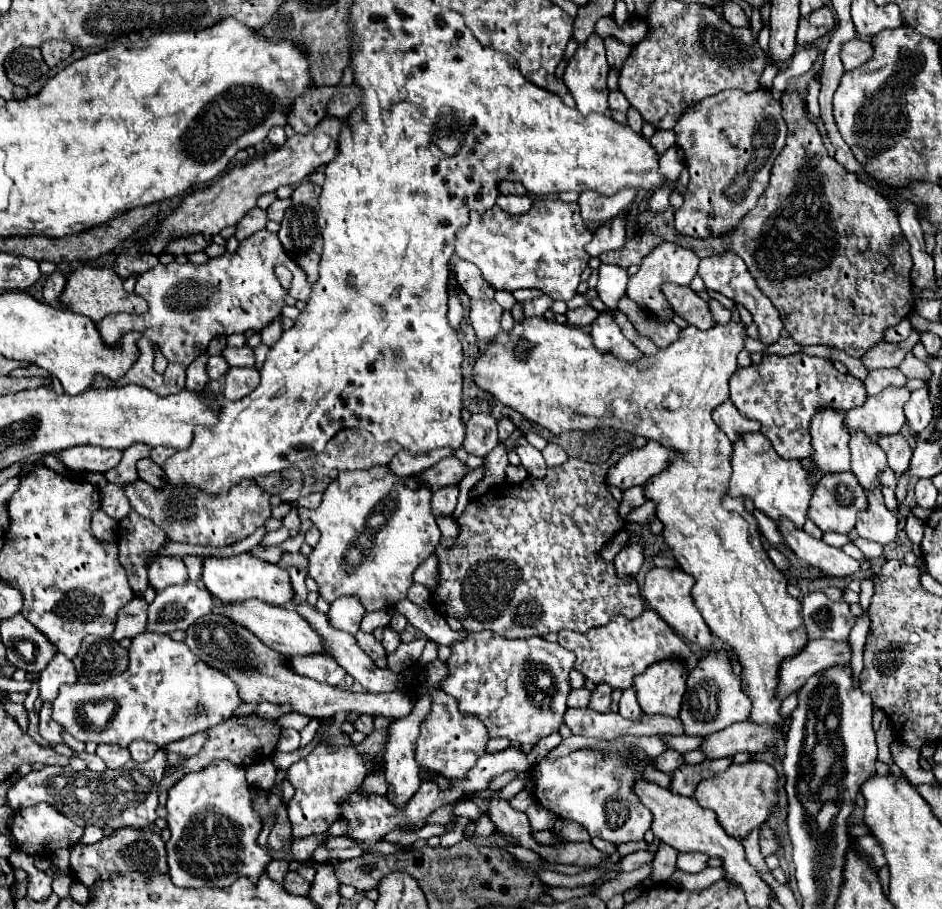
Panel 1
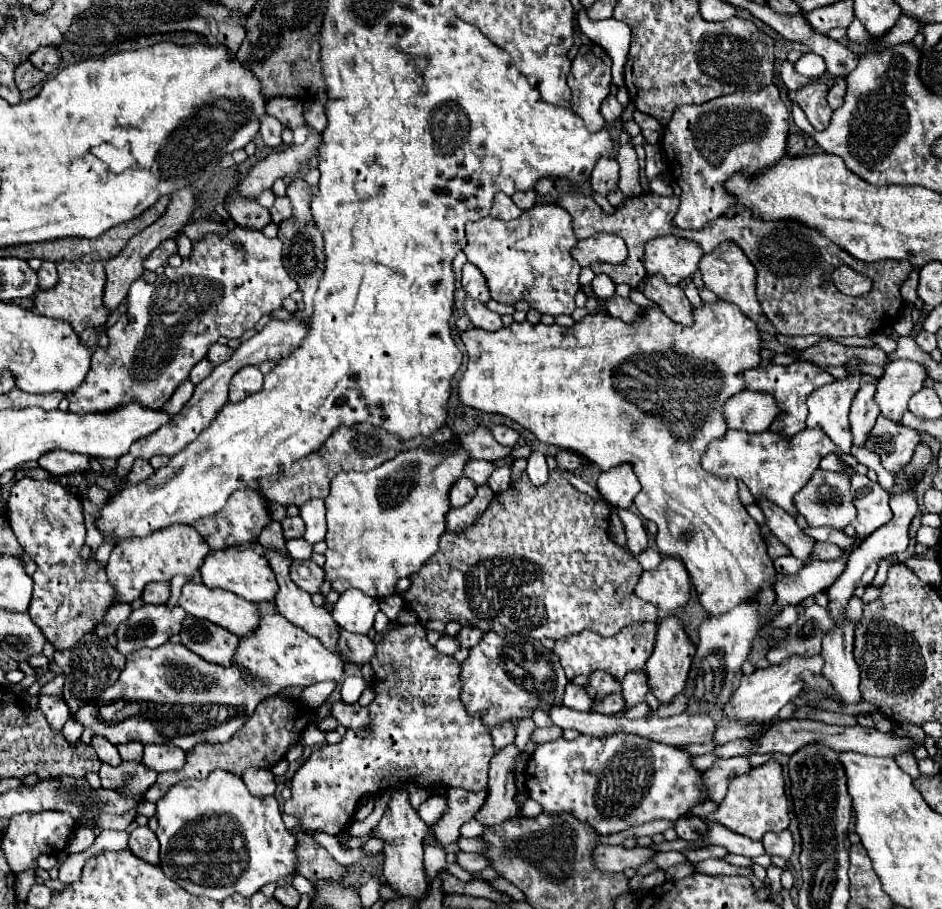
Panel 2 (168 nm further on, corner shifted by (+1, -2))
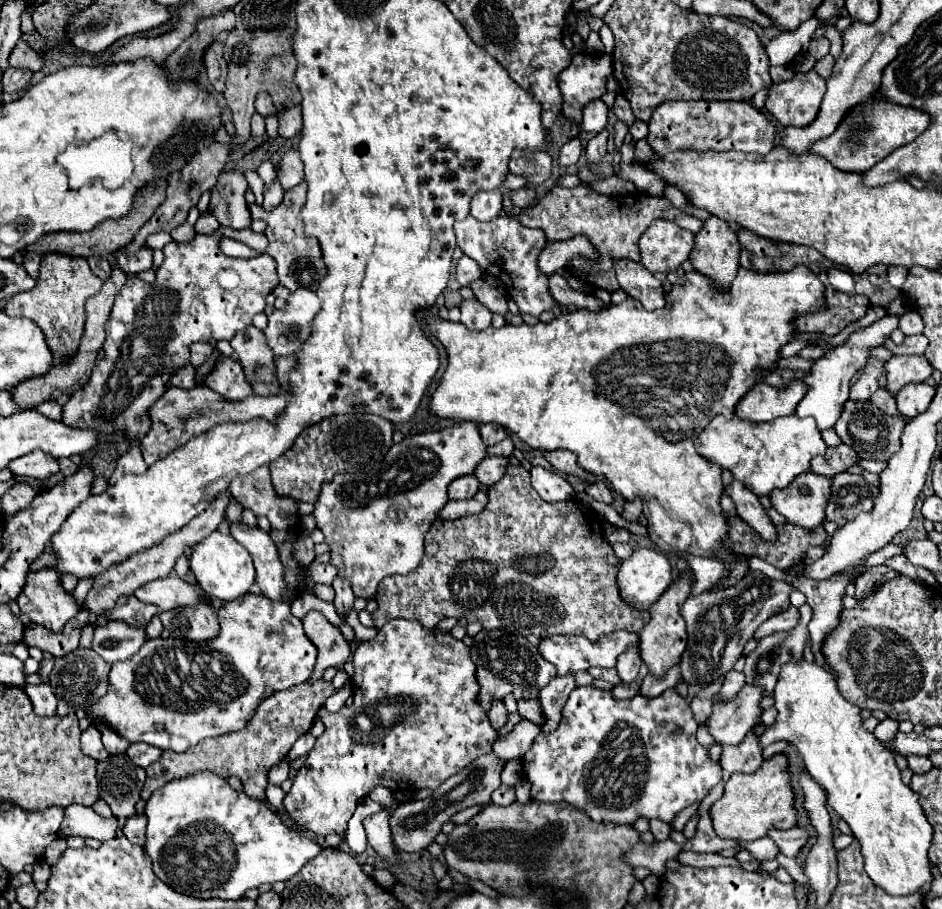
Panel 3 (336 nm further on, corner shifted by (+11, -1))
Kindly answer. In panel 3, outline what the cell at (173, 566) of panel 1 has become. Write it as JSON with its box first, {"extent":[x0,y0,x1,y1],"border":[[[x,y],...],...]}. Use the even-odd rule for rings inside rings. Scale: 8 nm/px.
{"extent":[104,596,158,628],"border":[[[122,596],[112,610],[104,612],[104,616],[108,622],[126,622],[132,628],[146,628],[156,612],[158,608],[154,604],[144,604],[136,600],[136,596]]]}

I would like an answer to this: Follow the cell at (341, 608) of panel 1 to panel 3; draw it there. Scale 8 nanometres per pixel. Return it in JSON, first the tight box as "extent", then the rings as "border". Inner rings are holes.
{"extent":[332,576,356,612],"border":[[[336,576],[336,580],[332,582],[332,586],[336,590],[336,598],[334,598],[336,610],[338,612],[350,612],[352,606],[354,606],[354,598],[356,598],[354,592],[352,592],[352,588],[350,588],[350,584],[344,578]]]}

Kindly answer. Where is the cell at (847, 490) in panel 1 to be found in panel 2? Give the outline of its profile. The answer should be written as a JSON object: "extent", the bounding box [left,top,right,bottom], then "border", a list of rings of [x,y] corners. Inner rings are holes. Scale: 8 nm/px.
{"extent":[794,469,856,529],"border":[[[818,469],[814,473],[814,477],[810,479],[810,483],[806,485],[806,489],[802,489],[794,497],[794,505],[800,511],[800,515],[806,517],[810,527],[830,525],[834,529],[844,529],[856,517],[854,499],[852,499],[852,491],[850,491],[850,477],[844,473],[834,473],[834,471],[824,471],[824,469]]]}

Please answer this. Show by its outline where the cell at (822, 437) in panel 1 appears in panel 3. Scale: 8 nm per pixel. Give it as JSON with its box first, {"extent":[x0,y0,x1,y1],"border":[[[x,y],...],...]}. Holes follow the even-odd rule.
{"extent":[796,314,898,430],"border":[[[886,314],[884,318],[876,320],[874,324],[860,328],[856,332],[852,332],[848,336],[848,340],[842,346],[832,348],[824,358],[816,360],[808,372],[808,376],[804,378],[804,382],[808,384],[808,392],[806,396],[800,400],[798,408],[796,408],[796,416],[806,418],[812,416],[818,424],[820,430],[832,428],[836,424],[836,420],[842,414],[842,404],[848,400],[848,392],[850,392],[850,378],[866,364],[870,350],[876,346],[884,346],[886,338],[896,330],[898,326],[898,316],[890,316]]]}

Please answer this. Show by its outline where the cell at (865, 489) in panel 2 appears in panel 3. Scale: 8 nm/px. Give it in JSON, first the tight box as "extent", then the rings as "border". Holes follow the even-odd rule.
{"extent":[826,472,878,526],"border":[[[840,472],[832,478],[832,492],[826,504],[826,520],[844,526],[854,520],[860,512],[870,512],[874,508],[874,498],[878,488],[868,484],[864,476]]]}

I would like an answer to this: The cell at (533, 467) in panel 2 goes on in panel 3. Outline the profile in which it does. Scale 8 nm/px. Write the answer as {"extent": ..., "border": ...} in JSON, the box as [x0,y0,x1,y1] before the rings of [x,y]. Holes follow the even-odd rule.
{"extent":[530,466,576,502],"border":[[[536,466],[536,468],[532,468],[530,474],[532,474],[534,490],[546,502],[562,502],[562,500],[570,500],[576,496],[574,488],[562,476],[554,474],[554,472],[548,472],[548,470]]]}

